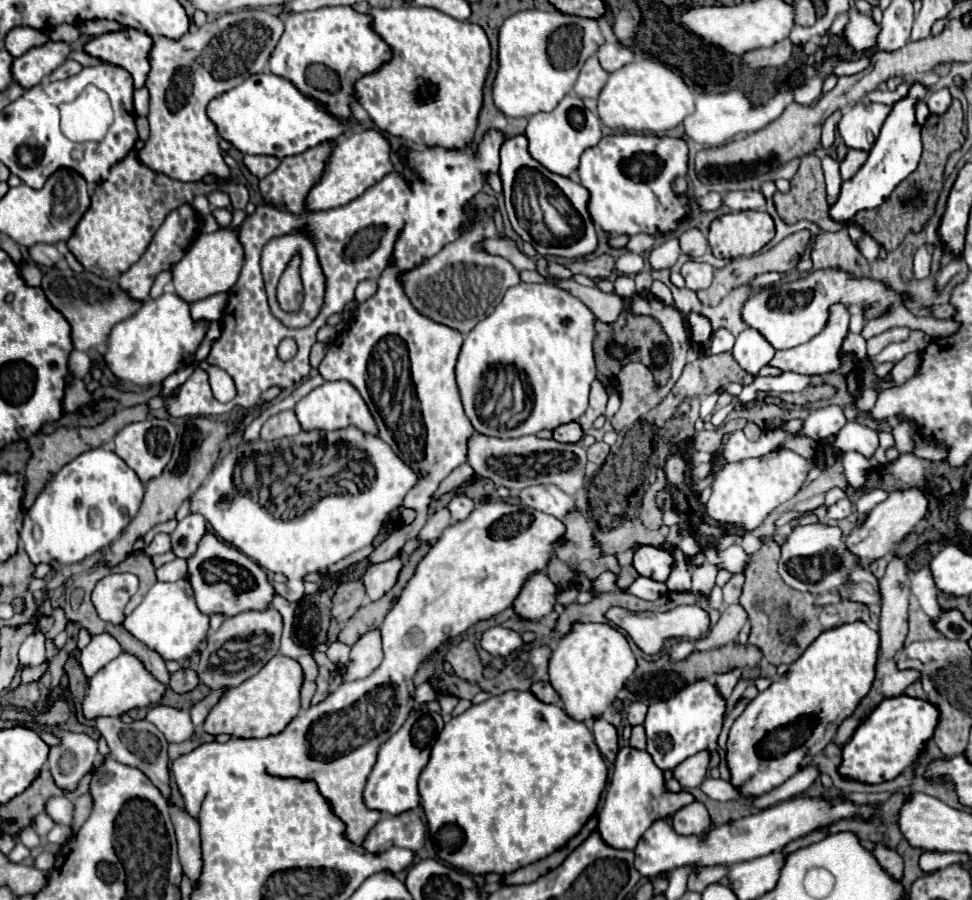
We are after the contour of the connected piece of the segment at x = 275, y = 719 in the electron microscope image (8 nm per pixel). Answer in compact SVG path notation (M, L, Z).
M276 654L256 676L228 690L204 720L204 730L212 736L230 734L236 738L268 738L280 734L300 710L302 668L296 660Z

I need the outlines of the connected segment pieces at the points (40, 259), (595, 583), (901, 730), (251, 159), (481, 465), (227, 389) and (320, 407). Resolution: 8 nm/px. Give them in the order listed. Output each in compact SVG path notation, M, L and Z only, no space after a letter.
M34 244L28 248L28 254L36 264L46 266L46 268L54 266L54 262L60 258L58 250L52 244Z
M602 572L596 580L592 580L592 592L612 592L616 590L618 584L618 574L616 572Z
M896 696L882 700L868 720L860 722L854 736L848 744L842 746L842 760L838 764L838 774L846 780L862 782L862 784L880 784L886 780L894 780L904 768L916 762L918 754L932 738L938 722L938 710L930 702Z
M246 154L244 164L256 178L262 180L264 176L268 176L270 172L274 172L278 168L280 160L274 156L250 156L250 154Z
M480 432L468 440L468 464L482 478L490 478L496 486L510 490L522 490L534 484L556 484L570 496L574 496L584 484L586 450L580 444L560 444L556 440L540 440L538 436L522 436L514 440L490 438Z
M202 360L196 368L202 368L204 372L208 372L210 378L210 386L214 392L214 398L220 402L230 402L236 396L236 384L232 380L232 376L228 372L222 372L216 366L210 366L206 360Z
M346 380L324 382L322 386L314 388L308 396L304 396L296 404L294 412L298 416L298 422L300 422L302 430L340 430L340 428L356 426L356 428L360 428L368 434L378 434L376 422L374 422L368 406L366 406L366 402L356 392L356 388L352 384L348 384Z

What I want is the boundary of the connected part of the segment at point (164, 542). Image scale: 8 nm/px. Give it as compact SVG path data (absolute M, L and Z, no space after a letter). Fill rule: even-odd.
M156 534L152 544L146 548L146 554L154 556L154 554L164 554L168 550L170 550L170 536L168 534Z

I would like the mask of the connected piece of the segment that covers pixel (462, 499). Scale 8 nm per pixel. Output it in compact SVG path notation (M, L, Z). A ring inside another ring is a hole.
M456 494L456 496L448 502L448 506L446 506L446 508L450 510L452 522L458 522L458 520L468 518L468 514L470 514L470 512L472 512L472 508L474 508L474 500L472 500L472 498L468 498L466 494Z

